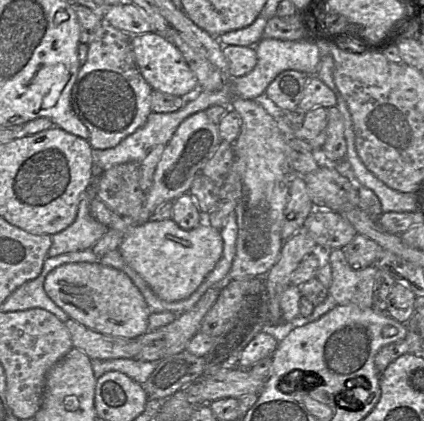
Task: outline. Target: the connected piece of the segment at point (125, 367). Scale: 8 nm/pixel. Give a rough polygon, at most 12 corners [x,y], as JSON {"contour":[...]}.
{"contour":[[129,358],[91,359],[96,380],[119,371],[139,384],[158,361]]}

